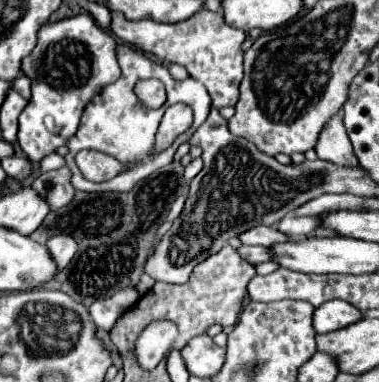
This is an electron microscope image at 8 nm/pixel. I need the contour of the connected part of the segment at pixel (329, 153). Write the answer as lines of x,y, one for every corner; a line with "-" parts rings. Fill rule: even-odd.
339,112
333,114
327,120
327,124
323,126
319,140
317,140
317,146
315,146
315,152
321,160
335,162
341,166
357,166
357,158
353,154
349,136
345,132
343,118

